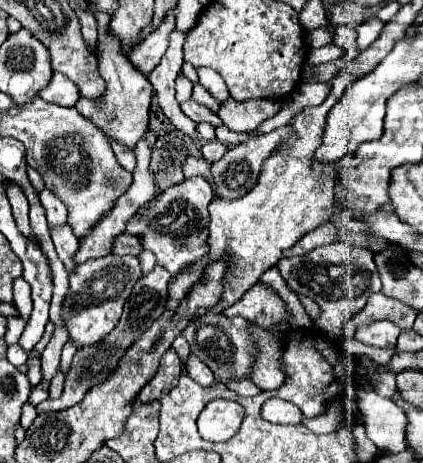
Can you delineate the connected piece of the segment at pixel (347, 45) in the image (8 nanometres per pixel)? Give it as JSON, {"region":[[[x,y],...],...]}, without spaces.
{"region":[[[341,25],[335,29],[335,35],[333,35],[333,43],[339,45],[343,51],[355,51],[355,29],[347,27],[347,25]]]}

